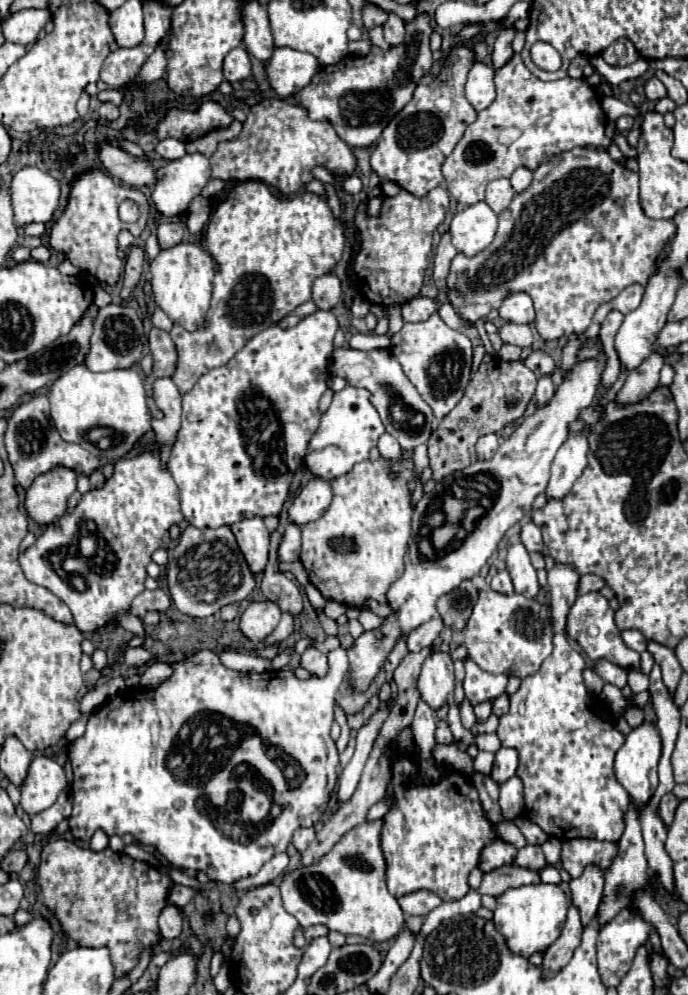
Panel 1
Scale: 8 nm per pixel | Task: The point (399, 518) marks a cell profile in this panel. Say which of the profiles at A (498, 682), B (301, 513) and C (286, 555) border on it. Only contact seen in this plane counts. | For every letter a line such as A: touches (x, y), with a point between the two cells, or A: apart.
A: apart
B: touches (326, 509)
C: touches (301, 543)

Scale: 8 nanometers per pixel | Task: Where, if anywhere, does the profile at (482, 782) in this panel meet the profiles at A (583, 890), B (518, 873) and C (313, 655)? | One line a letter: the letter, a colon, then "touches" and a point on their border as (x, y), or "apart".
A: apart
B: apart
C: apart

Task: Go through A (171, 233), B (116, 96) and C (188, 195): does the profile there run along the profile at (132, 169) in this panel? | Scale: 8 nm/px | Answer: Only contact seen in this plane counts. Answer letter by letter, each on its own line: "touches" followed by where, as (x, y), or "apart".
A: apart
B: apart
C: touches (155, 177)

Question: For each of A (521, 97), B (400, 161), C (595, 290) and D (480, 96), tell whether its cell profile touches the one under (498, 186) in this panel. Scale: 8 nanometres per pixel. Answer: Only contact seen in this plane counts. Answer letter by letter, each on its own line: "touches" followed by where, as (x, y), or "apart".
A: touches (493, 180)
B: apart
C: touches (508, 205)
D: apart

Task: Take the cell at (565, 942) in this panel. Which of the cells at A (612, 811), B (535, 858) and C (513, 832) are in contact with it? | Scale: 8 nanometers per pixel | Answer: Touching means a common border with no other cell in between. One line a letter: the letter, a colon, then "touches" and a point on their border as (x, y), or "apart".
A: apart
B: apart
C: apart

